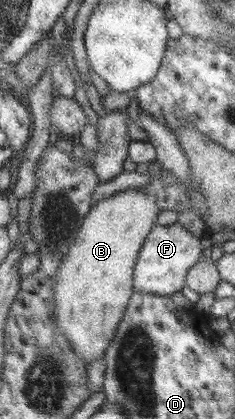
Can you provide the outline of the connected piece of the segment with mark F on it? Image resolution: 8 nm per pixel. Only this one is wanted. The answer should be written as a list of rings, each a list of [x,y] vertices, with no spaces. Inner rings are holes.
[[[176,221],[168,225],[155,224],[144,237],[144,243],[138,251],[132,273],[133,290],[162,296],[170,296],[173,292],[182,290],[188,269],[202,256],[203,247],[198,238]]]

